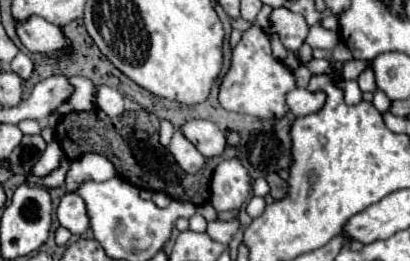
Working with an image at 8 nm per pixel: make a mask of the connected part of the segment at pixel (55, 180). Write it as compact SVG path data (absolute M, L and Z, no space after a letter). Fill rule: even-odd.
M62 160L60 168L56 168L54 172L50 172L50 174L48 174L48 176L44 176L44 178L36 178L36 176L32 176L32 178L34 178L32 182L38 182L38 184L42 184L42 186L46 186L46 188L62 186L62 184L64 184L64 176L66 176L68 166L70 166L70 162L68 162L68 160Z

